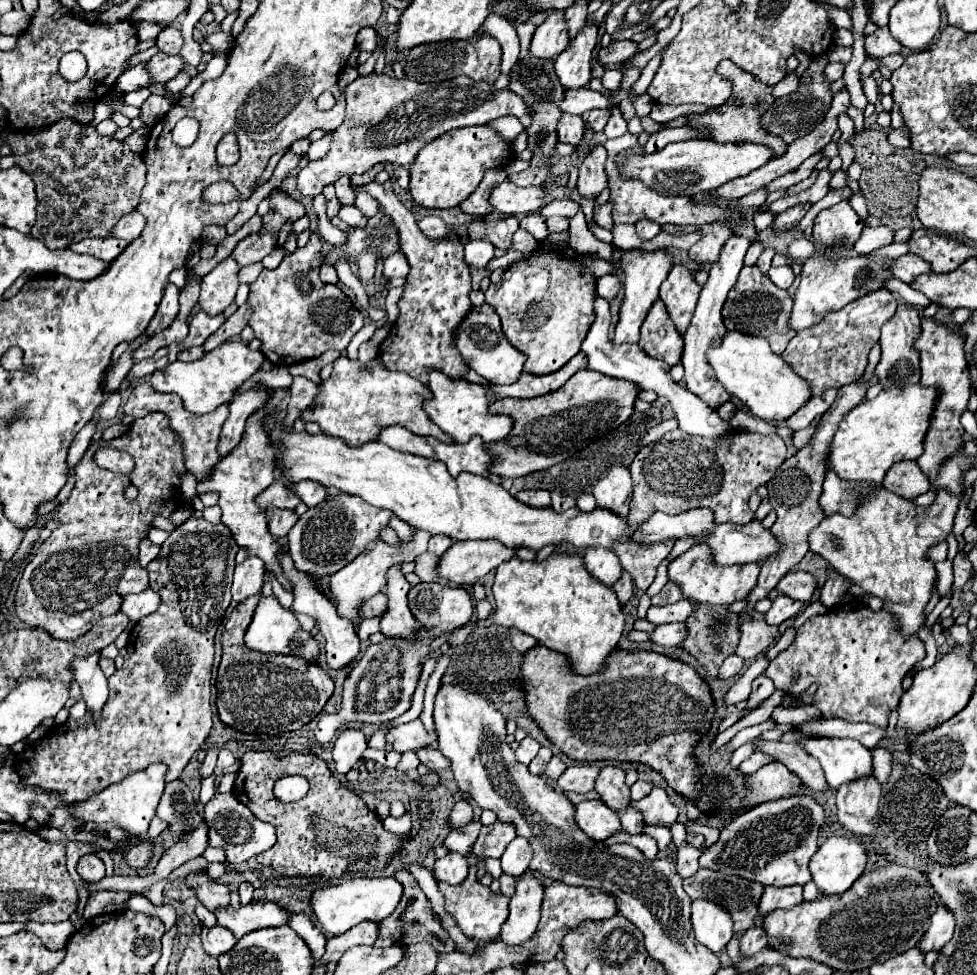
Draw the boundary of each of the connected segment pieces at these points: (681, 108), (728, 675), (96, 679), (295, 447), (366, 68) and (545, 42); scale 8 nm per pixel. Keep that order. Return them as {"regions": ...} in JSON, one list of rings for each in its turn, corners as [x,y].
{"regions":[[[[654,103],[652,105],[652,111],[650,111],[650,117],[658,123],[666,123],[666,121],[672,121],[684,113],[692,113],[692,111],[700,111],[704,113],[708,107],[706,105],[662,105],[662,103]]],[[[730,655],[730,657],[722,663],[722,667],[720,667],[720,671],[718,671],[718,679],[728,681],[728,679],[732,679],[734,675],[738,675],[738,673],[742,671],[742,667],[744,667],[744,659],[738,657],[738,655]]],[[[98,653],[86,657],[86,659],[76,659],[72,663],[74,679],[78,681],[82,689],[82,699],[86,701],[88,713],[96,719],[100,717],[100,711],[108,699],[108,681],[98,667]]],[[[270,421],[264,423],[264,429],[272,437],[274,447],[284,443],[282,461],[276,465],[284,469],[286,479],[314,479],[322,485],[358,495],[370,505],[390,509],[402,521],[416,529],[428,531],[430,535],[446,535],[452,541],[498,539],[506,547],[526,547],[532,551],[540,551],[546,545],[560,545],[560,541],[582,549],[592,545],[612,549],[630,529],[624,517],[600,507],[588,513],[580,511],[578,507],[572,507],[564,513],[556,513],[550,507],[528,507],[490,477],[472,473],[460,473],[458,477],[452,477],[438,459],[424,459],[418,455],[394,451],[380,441],[364,443],[364,447],[348,447],[348,443],[342,439],[324,433],[308,435],[282,431],[278,425],[272,427]]],[[[377,46],[376,50],[370,56],[370,58],[362,65],[357,67],[359,75],[369,75],[374,72],[375,63],[381,53],[381,47]]],[[[554,11],[548,15],[548,19],[536,29],[530,53],[538,59],[554,59],[568,47],[568,29],[564,23],[564,15],[560,11]]]]}

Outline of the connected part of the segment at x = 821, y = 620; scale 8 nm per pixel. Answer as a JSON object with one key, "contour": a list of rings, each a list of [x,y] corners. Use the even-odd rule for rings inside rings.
{"contour":[[[850,601],[840,603],[832,609],[828,609],[824,615],[810,617],[796,633],[796,639],[788,649],[778,653],[774,661],[768,663],[764,675],[770,677],[776,685],[776,689],[788,693],[788,695],[800,695],[804,693],[812,683],[818,685],[818,691],[814,693],[812,705],[820,709],[824,719],[840,717],[850,723],[872,723],[876,727],[888,727],[888,715],[896,711],[898,701],[902,697],[902,677],[916,667],[918,661],[924,659],[924,643],[918,637],[904,639],[902,633],[892,627],[892,615],[886,611],[872,611],[862,601]],[[798,673],[798,679],[792,679],[792,675]]]}

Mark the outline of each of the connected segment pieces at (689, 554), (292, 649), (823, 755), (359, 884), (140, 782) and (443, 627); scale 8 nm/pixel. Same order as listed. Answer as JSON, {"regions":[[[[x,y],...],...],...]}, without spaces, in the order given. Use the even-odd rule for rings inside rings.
{"regions":[[[[694,545],[668,565],[668,581],[682,591],[682,597],[710,605],[732,605],[734,601],[746,599],[750,589],[756,585],[758,573],[760,565],[756,563],[718,567],[716,563],[712,563],[710,549],[706,545]]],[[[270,595],[270,597],[262,597],[256,611],[254,611],[254,619],[244,635],[244,643],[248,649],[252,651],[260,651],[260,653],[282,653],[282,655],[300,655],[308,661],[318,661],[318,641],[310,637],[310,633],[306,633],[296,615],[290,609],[284,609],[280,605],[280,601]]],[[[802,739],[804,749],[816,757],[832,789],[872,775],[872,751],[852,739]]],[[[354,877],[340,885],[326,885],[310,895],[310,909],[324,933],[342,935],[362,921],[380,923],[388,917],[402,897],[402,885],[394,877]]],[[[156,763],[156,765],[146,767],[140,773],[126,777],[120,783],[106,787],[100,793],[94,793],[86,801],[70,803],[68,811],[76,821],[84,821],[84,823],[108,823],[108,821],[112,821],[114,825],[118,825],[120,829],[124,829],[132,837],[142,837],[142,835],[146,835],[148,825],[156,815],[156,807],[158,807],[160,795],[164,791],[164,783],[166,783],[166,767],[164,767],[164,763]]],[[[418,583],[416,587],[412,587],[408,591],[408,605],[416,621],[426,629],[430,637],[440,637],[458,627],[464,627],[474,613],[472,599],[464,587],[452,587],[440,583]]]]}

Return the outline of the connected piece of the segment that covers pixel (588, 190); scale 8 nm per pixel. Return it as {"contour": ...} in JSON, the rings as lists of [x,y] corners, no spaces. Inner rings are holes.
{"contour":[[[596,145],[580,165],[578,195],[582,199],[596,199],[608,187],[604,163],[606,163],[606,149],[602,145]]]}

